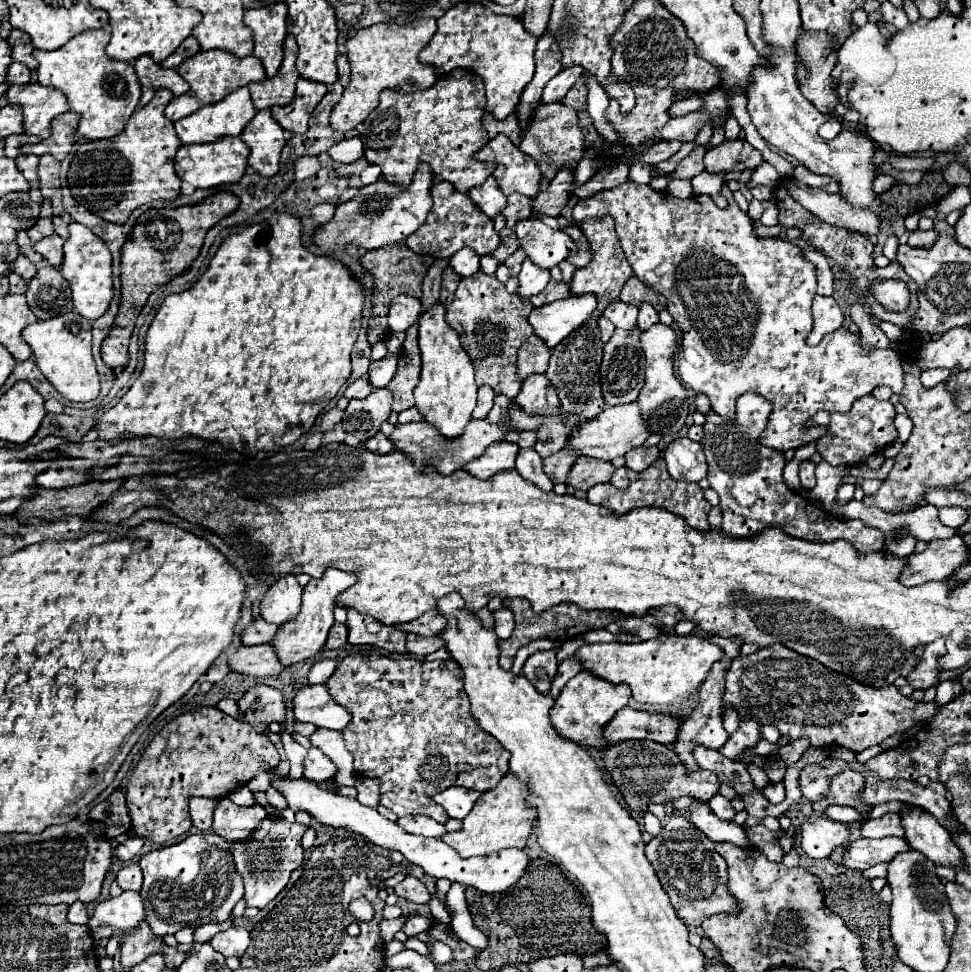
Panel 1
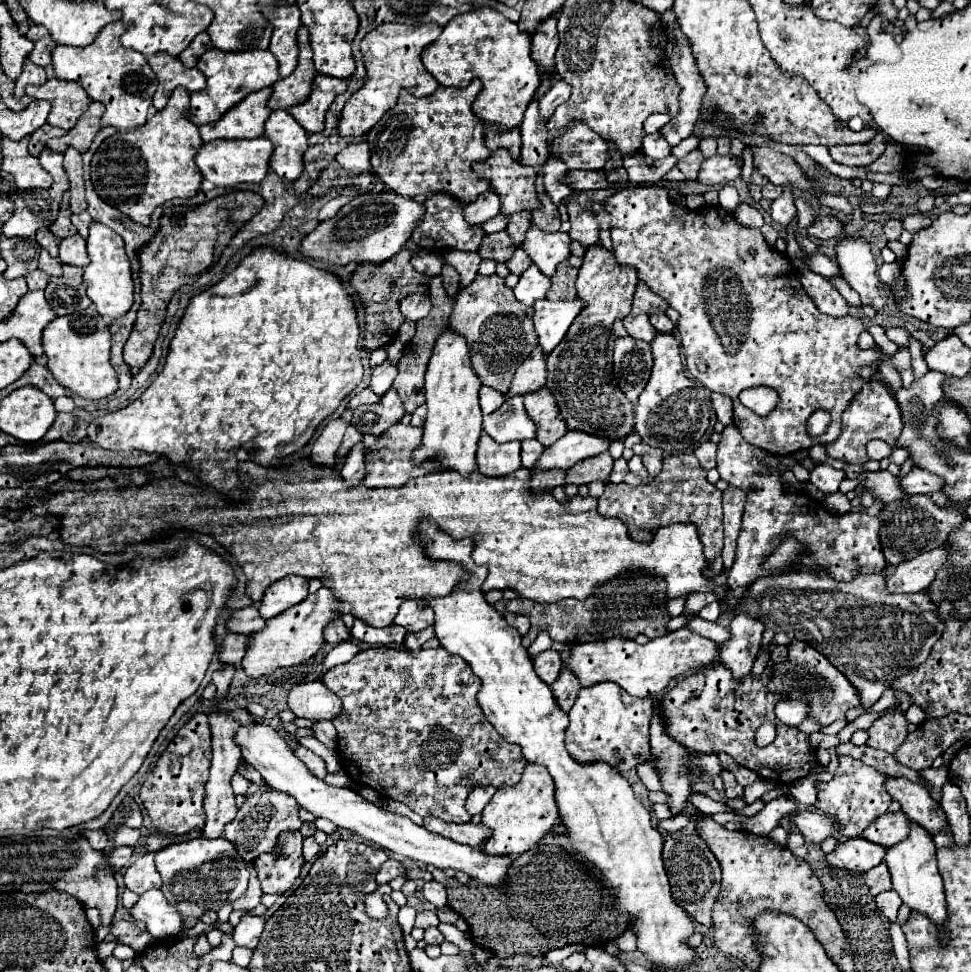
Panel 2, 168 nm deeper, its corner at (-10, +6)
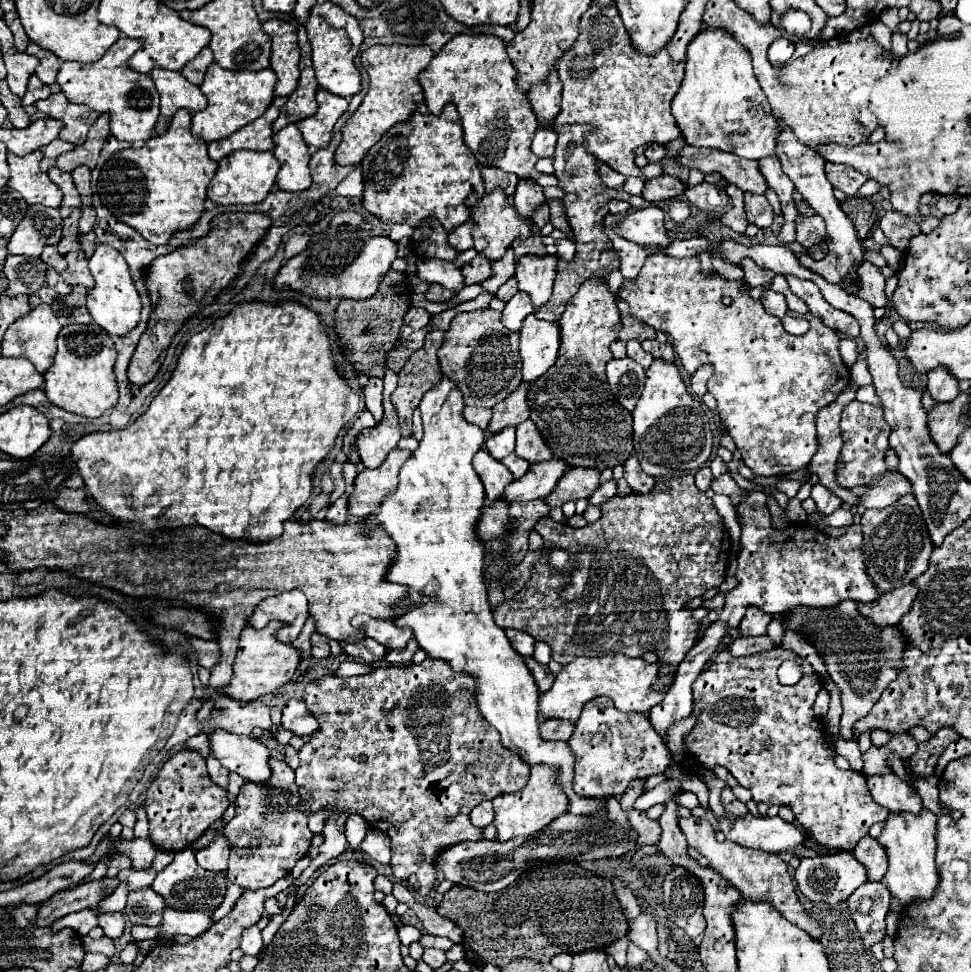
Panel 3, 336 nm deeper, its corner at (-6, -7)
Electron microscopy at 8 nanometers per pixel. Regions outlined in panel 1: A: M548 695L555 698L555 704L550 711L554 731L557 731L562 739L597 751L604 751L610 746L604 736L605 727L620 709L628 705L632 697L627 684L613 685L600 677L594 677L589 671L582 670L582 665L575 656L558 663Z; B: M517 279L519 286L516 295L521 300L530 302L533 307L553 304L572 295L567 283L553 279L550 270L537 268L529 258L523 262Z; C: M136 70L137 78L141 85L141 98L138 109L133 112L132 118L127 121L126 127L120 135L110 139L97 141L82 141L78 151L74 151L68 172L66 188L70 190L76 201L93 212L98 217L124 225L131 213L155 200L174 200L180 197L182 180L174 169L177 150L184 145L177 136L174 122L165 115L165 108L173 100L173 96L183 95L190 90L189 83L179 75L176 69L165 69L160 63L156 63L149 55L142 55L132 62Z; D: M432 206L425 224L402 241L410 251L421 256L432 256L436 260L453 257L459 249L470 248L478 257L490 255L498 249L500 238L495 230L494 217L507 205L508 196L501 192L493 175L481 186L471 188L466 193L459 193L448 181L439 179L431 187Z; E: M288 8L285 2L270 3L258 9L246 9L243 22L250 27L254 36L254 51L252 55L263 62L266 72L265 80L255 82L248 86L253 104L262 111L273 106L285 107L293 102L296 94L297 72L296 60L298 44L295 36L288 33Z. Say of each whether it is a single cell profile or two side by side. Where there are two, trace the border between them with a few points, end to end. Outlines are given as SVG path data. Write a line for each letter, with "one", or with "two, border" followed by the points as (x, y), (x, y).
A: two, border (582, 670), (564, 685), (555, 698)
B: two, border (551, 277), (541, 290), (530, 301)
C: two, border (174, 95), (167, 88), (161, 88), (148, 103), (139, 107)
D: two, border (468, 194), (472, 201), (492, 219)
E: two, border (288, 33), (283, 41), (283, 57), (278, 70), (274, 76), (266, 78)

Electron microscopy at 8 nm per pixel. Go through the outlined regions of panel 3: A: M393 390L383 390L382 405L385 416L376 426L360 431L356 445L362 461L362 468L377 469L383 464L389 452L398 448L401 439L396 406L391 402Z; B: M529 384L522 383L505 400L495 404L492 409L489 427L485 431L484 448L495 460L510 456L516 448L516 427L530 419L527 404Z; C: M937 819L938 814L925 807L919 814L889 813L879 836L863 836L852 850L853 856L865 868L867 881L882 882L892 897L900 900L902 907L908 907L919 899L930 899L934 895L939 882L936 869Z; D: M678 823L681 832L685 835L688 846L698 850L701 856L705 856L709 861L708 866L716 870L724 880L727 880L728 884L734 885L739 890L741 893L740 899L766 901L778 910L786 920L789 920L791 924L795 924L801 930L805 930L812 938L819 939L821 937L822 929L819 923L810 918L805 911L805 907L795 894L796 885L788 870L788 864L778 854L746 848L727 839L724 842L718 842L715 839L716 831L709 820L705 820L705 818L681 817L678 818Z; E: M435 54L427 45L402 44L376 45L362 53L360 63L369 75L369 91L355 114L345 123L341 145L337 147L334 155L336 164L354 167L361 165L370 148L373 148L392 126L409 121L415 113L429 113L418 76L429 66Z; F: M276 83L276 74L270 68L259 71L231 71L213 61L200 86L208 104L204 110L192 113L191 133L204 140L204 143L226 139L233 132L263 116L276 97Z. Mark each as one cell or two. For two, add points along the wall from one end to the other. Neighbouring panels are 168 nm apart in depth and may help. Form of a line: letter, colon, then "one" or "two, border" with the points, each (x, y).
A: one
B: two, border (515, 427), (505, 427), (501, 431), (486, 437)
C: two, border (876, 838), (876, 841), (884, 849), (887, 856), (887, 869), (882, 877), (882, 881)
D: one
E: one
F: one

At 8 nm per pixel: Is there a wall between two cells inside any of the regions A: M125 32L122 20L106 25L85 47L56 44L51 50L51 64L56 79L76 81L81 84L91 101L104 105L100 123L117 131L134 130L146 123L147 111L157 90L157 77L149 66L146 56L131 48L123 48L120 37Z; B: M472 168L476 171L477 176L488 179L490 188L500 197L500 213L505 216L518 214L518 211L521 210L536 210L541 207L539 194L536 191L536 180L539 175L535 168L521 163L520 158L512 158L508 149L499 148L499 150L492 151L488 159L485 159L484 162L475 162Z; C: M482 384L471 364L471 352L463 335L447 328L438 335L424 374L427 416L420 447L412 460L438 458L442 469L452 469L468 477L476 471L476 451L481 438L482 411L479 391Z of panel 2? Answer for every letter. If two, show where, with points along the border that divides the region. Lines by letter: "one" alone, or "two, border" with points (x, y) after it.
A: one
B: one
C: one

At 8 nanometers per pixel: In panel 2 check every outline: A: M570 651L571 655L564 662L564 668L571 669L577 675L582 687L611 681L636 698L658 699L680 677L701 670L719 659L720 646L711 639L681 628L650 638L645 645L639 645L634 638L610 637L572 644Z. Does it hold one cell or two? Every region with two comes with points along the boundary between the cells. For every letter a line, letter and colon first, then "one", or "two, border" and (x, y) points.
A: one

